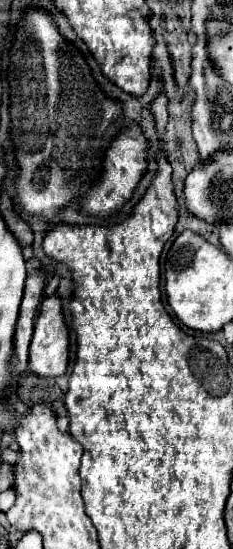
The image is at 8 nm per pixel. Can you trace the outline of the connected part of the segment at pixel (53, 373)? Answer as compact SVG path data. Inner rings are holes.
M58 293L46 297L34 325L28 369L42 377L58 377L68 367L70 335Z

